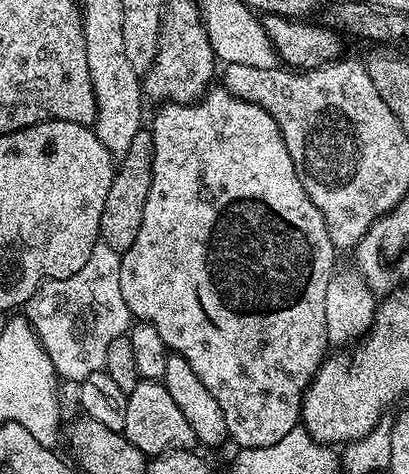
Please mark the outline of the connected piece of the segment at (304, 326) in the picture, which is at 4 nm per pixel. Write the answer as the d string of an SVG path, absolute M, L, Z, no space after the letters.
M212 87L199 101L164 103L157 109L160 110L157 111L152 125L150 124L154 139L150 195L146 195L146 211L142 211L142 227L138 227L138 239L134 239L128 250L118 257L118 292L122 299L126 299L126 307L133 318L155 327L158 335L162 335L162 343L166 343L171 352L182 355L182 359L186 359L186 363L190 363L190 368L197 373L198 379L202 379L206 391L210 391L210 395L218 399L218 407L222 407L222 415L226 415L231 444L236 444L240 449L270 447L301 424L304 391L316 378L320 364L329 352L330 342L326 335L326 287L334 272L332 264L336 261L338 250L326 231L326 219L322 219L322 211L314 207L310 195L306 195L306 187L302 187L298 179L294 159L290 159L290 151L286 151L286 143L282 139L278 123L261 105L243 101L223 87Z

